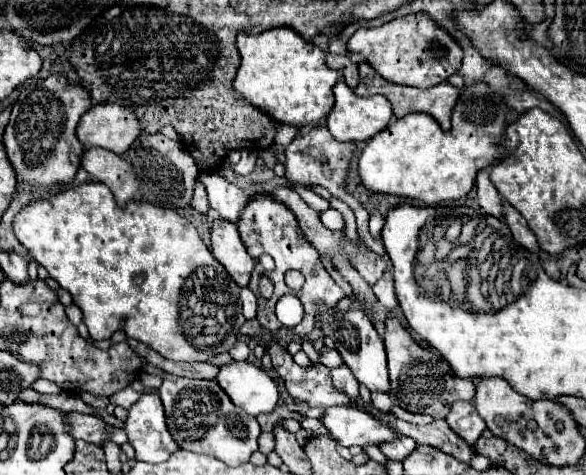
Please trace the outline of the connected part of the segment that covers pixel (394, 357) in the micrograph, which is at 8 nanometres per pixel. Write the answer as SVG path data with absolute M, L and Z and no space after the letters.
M389 317L385 321L385 333L383 333L385 349L387 349L387 361L389 361L389 379L391 379L391 391L389 397L395 405L411 411L411 413L427 413L433 419L447 417L451 405L459 399L473 401L475 397L475 383L469 379L461 379L453 375L447 361L433 349L423 349L413 341L409 331L403 329L399 319Z

